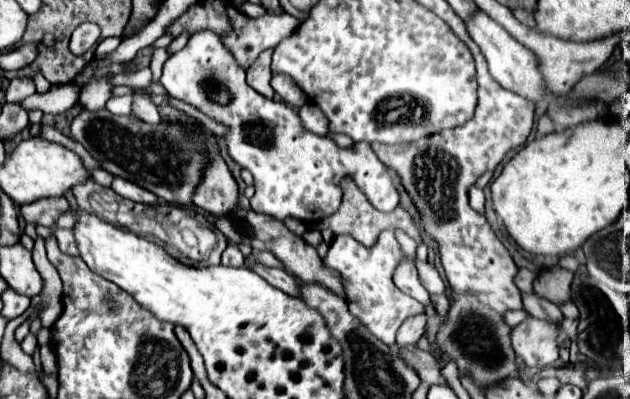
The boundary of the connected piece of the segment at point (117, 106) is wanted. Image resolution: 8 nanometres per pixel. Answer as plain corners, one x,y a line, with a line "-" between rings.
122,95
122,97
110,97
106,103
106,109
114,115
132,115
132,95

